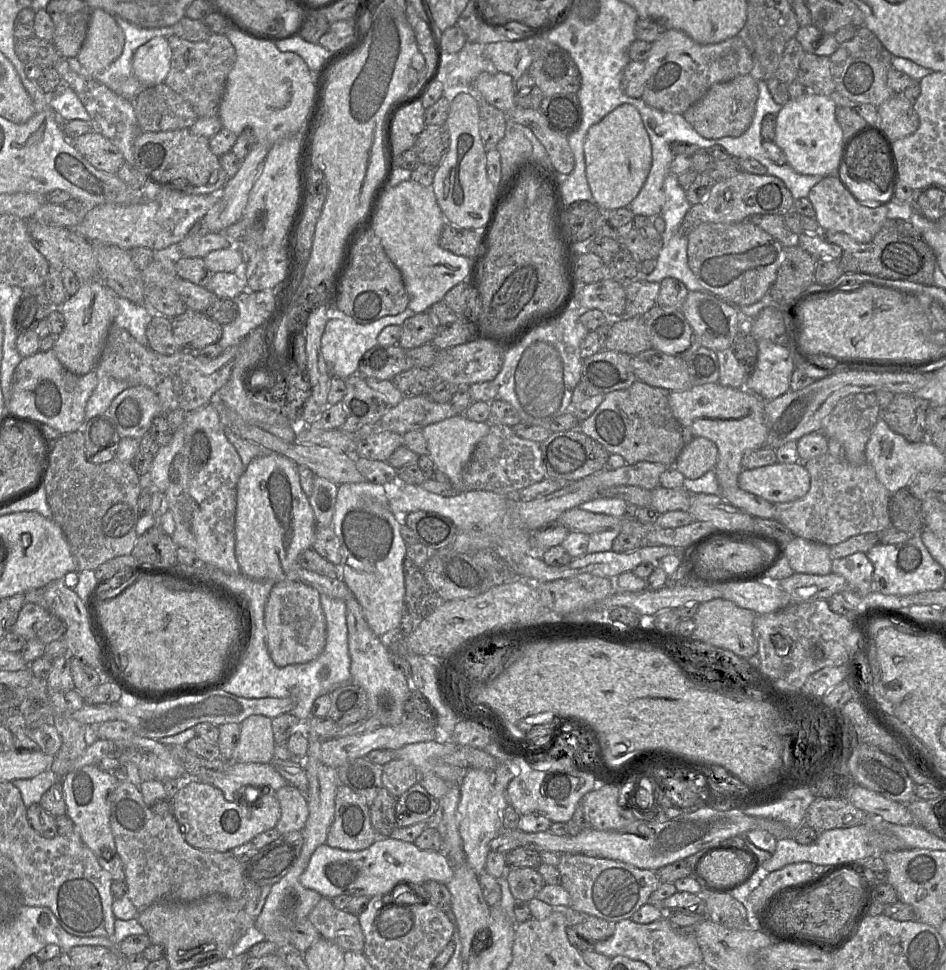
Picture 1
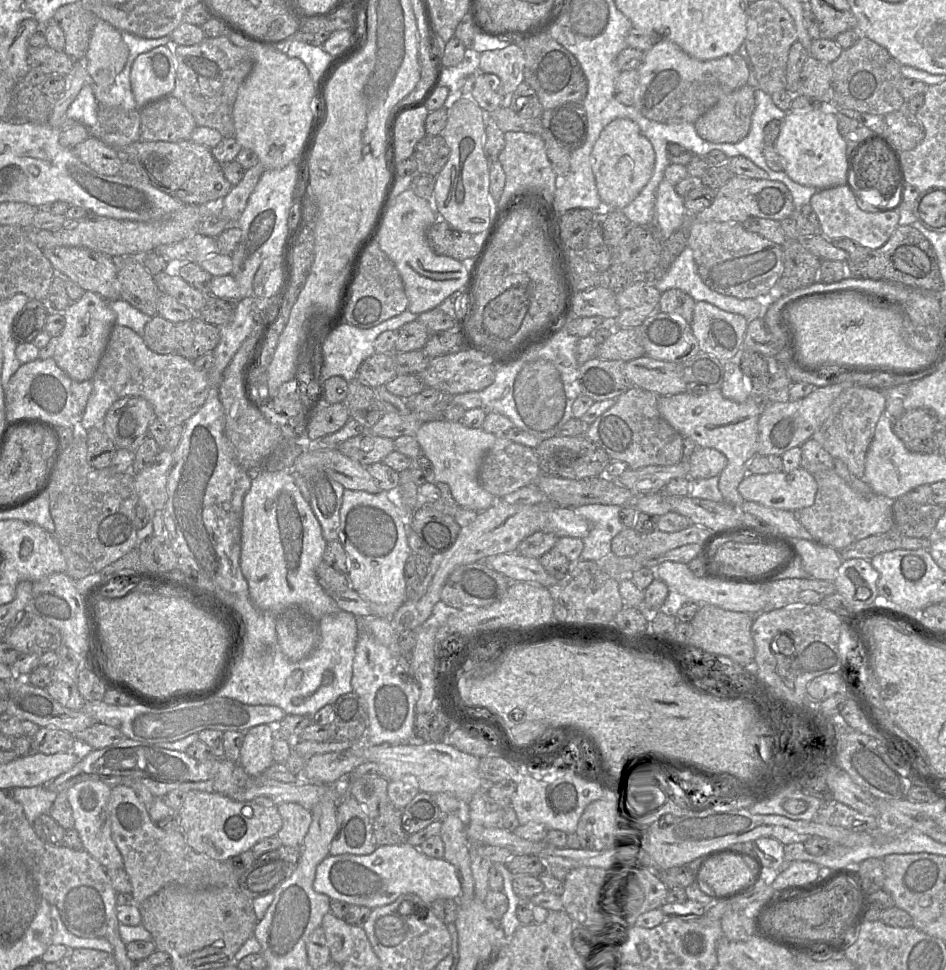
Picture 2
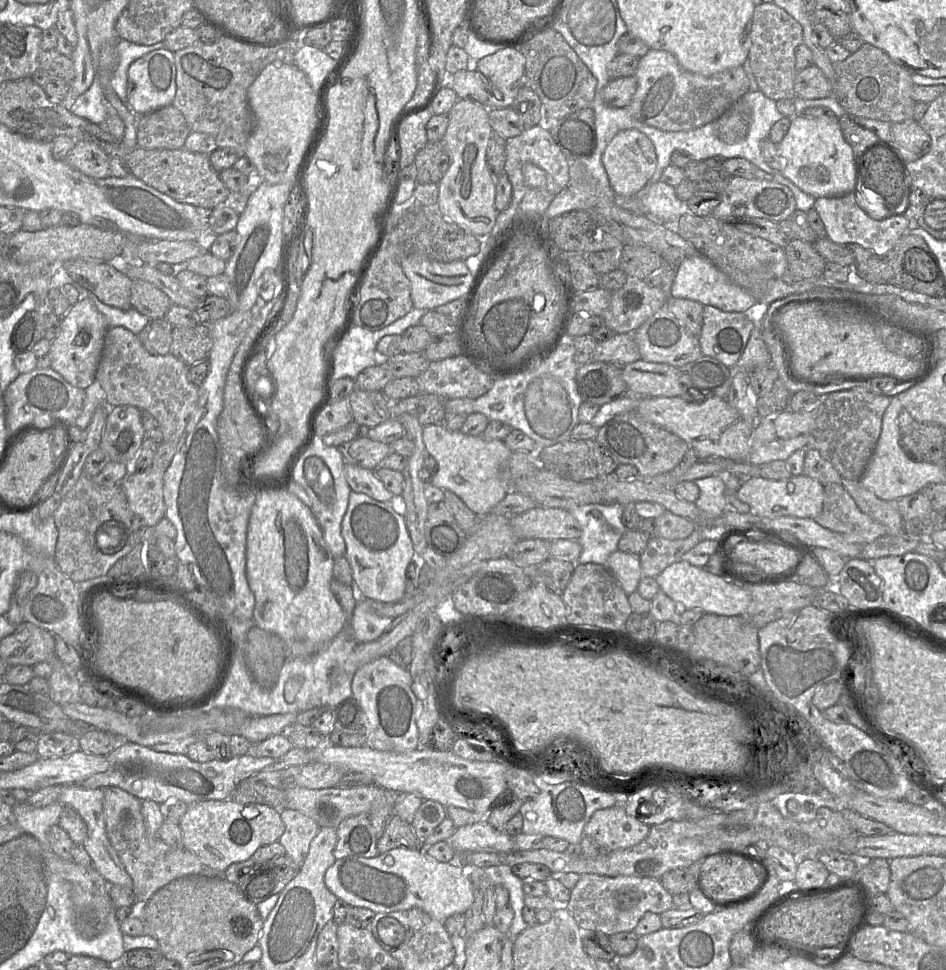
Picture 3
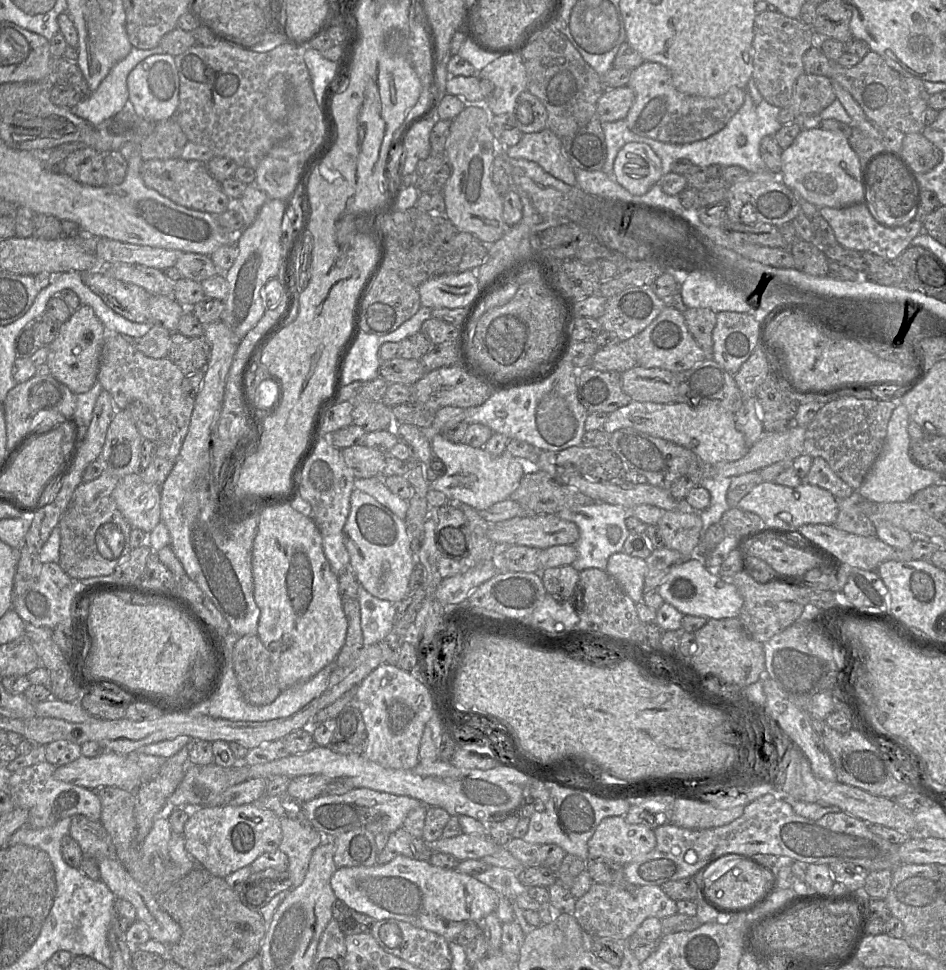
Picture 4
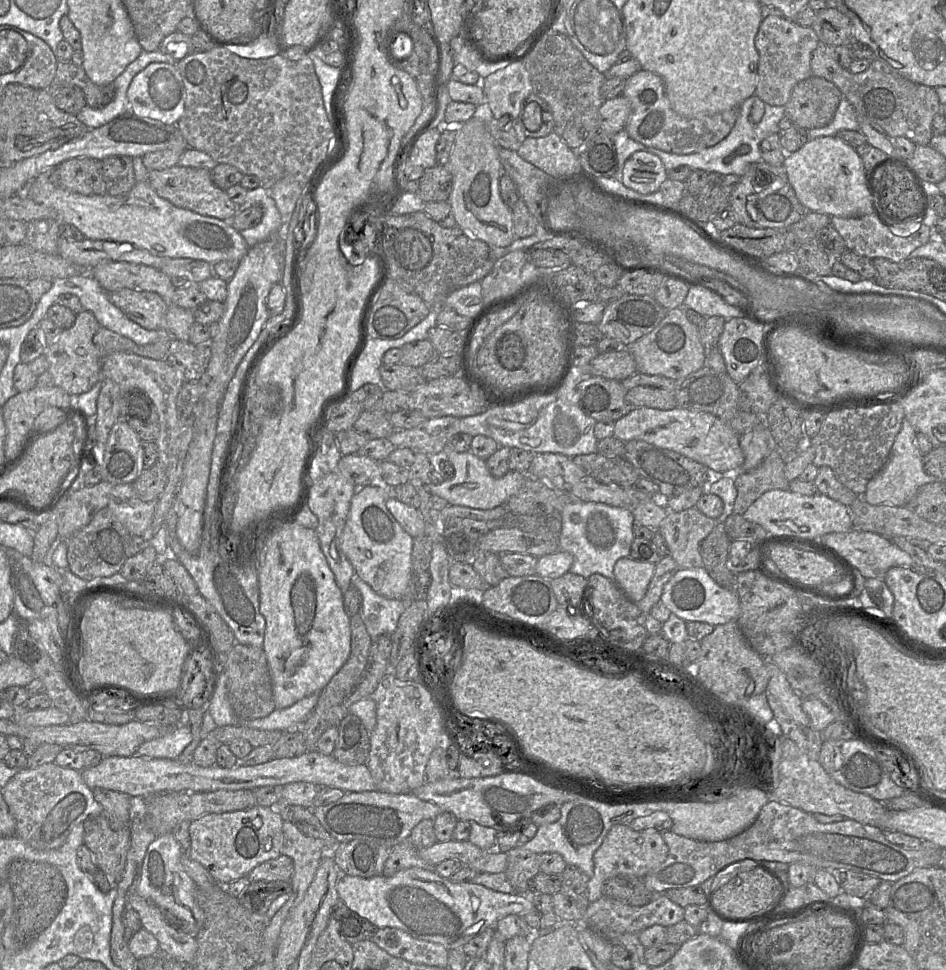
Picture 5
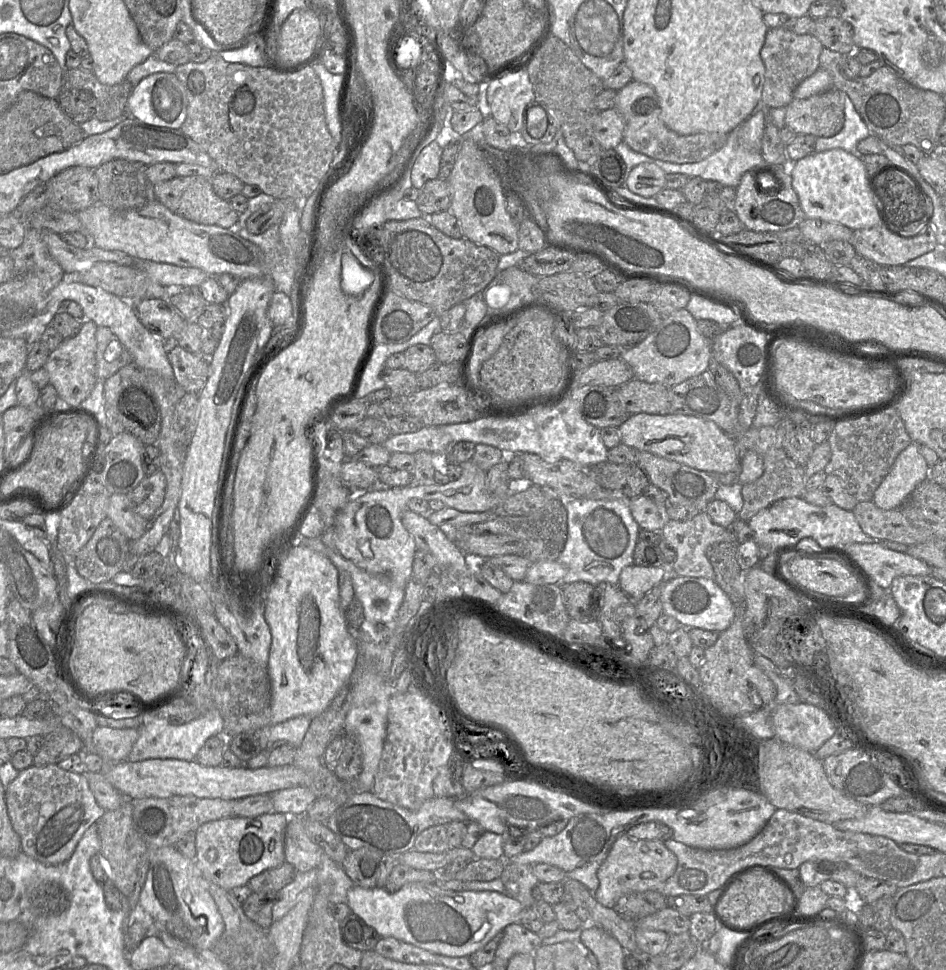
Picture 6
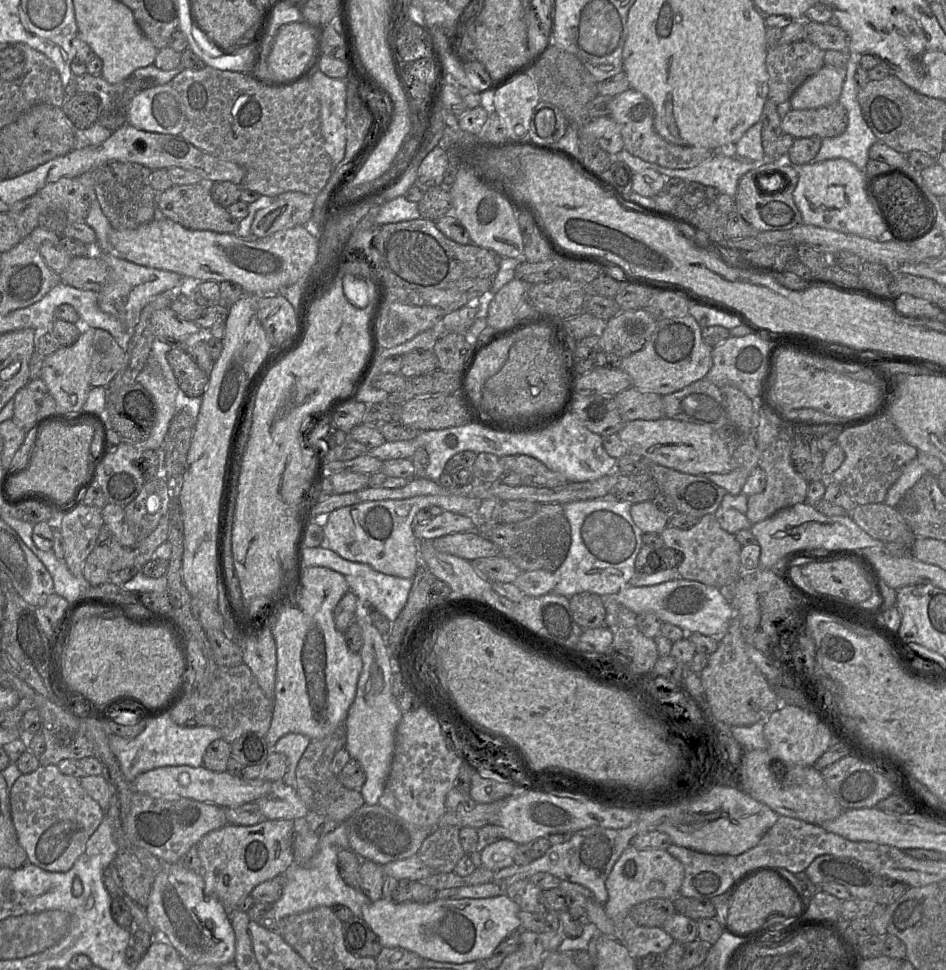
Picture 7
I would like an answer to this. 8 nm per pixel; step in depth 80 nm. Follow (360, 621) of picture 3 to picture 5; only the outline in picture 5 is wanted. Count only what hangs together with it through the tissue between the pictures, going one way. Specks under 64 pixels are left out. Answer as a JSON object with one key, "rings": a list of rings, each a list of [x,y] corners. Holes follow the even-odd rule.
{"rings":[[[355,573],[352,578],[352,586],[361,596],[361,616],[372,644],[382,634],[392,635],[405,610],[406,601],[389,599],[377,594]]]}

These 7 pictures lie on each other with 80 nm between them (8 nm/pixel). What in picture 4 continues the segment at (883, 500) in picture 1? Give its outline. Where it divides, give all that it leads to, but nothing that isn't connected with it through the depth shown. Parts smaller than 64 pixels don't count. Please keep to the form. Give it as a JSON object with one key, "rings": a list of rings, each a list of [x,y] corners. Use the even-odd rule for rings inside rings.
{"rings":[[[854,491],[848,498],[835,498],[838,503],[838,515],[834,527],[859,536],[875,537],[876,528],[860,510],[859,503],[864,498]]]}

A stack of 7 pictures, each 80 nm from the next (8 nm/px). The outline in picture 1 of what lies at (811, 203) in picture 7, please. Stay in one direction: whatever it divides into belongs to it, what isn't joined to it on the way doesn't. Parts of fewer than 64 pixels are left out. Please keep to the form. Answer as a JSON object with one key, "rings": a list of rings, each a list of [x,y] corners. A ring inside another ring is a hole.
{"rings":[[[806,92],[800,98],[790,99],[776,115],[776,134],[774,143],[785,153],[787,164],[801,175],[835,176],[840,163],[845,158],[846,142],[836,119],[836,105],[830,96]]]}

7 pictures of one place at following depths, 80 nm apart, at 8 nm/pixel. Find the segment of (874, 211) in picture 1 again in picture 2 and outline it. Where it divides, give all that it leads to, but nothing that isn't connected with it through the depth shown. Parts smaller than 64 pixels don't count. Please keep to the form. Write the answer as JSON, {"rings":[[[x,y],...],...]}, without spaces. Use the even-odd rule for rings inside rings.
{"rings":[[[846,185],[819,189],[810,199],[810,205],[820,223],[820,233],[829,240],[848,238],[859,245],[877,249],[883,246],[899,225],[899,209],[871,212],[862,209]]]}

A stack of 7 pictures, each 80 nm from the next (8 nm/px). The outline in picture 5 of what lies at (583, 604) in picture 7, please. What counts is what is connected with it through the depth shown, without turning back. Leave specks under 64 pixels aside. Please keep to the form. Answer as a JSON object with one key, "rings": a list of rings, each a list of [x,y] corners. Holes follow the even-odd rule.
{"rings":[[[567,572],[566,574],[550,581],[556,600],[560,606],[563,606],[570,616],[584,617],[592,620],[593,610],[591,598],[586,596],[586,608],[580,610],[580,603],[583,591],[588,586],[588,579],[580,575]]]}

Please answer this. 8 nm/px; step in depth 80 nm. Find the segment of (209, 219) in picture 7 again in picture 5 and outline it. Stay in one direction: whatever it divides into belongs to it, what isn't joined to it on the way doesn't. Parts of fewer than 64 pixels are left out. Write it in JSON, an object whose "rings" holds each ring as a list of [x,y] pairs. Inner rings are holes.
{"rings":[[[177,164],[164,170],[151,170],[148,177],[153,190],[177,207],[227,222],[237,214],[237,206],[224,190],[215,185],[210,170],[206,168],[184,167]]]}

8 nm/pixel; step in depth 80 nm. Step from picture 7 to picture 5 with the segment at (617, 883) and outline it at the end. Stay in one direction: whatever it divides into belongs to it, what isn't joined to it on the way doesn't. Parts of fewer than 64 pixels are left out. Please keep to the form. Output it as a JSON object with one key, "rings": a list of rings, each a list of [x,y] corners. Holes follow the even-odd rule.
{"rings":[[[614,825],[593,856],[594,874],[587,882],[588,899],[594,902],[601,898],[607,880],[615,876],[643,878],[660,866],[668,856],[668,846],[662,834],[654,829],[632,830],[628,825]]]}

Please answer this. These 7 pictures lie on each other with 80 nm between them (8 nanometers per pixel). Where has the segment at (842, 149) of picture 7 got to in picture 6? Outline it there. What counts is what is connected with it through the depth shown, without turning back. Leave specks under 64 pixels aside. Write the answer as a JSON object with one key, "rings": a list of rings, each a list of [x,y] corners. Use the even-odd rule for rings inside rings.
{"rings":[[[840,91],[840,96],[844,102],[844,126],[835,136],[817,137],[815,152],[840,148],[856,156],[861,156],[857,145],[861,140],[871,135],[870,130],[856,111],[849,96],[843,91]]]}

